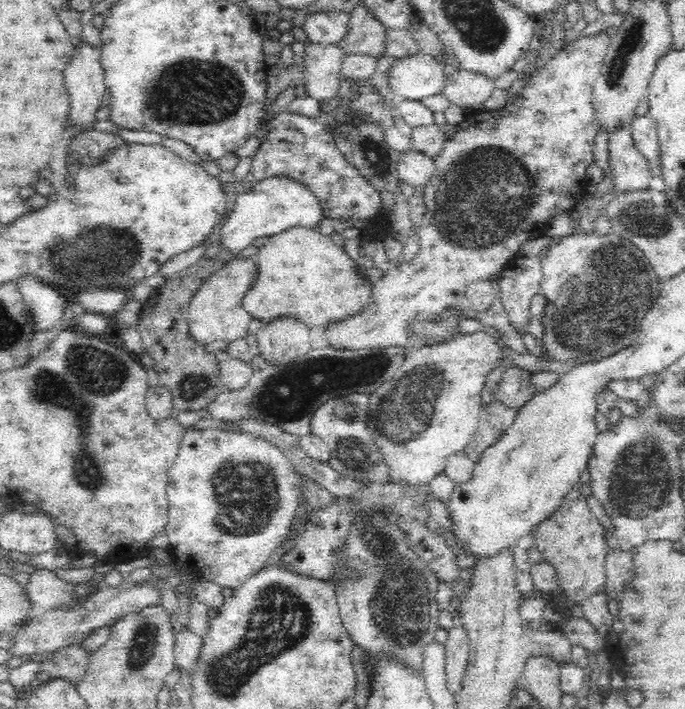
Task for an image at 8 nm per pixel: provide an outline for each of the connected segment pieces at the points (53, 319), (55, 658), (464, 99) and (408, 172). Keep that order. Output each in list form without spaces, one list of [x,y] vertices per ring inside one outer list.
[[[33,274],[20,276],[15,282],[23,301],[28,305],[36,330],[57,329],[65,316],[66,298]]]
[[[81,643],[61,648],[55,654],[47,656],[40,666],[37,684],[44,684],[61,678],[78,686],[87,672],[89,655],[82,649]]]
[[[458,68],[445,79],[442,93],[451,103],[480,108],[494,94],[495,87],[495,81],[487,76]]]
[[[406,148],[398,156],[399,181],[418,187],[427,185],[434,175],[435,162],[432,156],[415,148]]]

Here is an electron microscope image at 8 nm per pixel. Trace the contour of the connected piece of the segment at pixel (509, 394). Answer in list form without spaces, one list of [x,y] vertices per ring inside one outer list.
[[[510,367],[500,378],[495,390],[495,398],[505,402],[510,408],[521,409],[534,395],[536,386],[532,384],[534,372],[520,368]]]

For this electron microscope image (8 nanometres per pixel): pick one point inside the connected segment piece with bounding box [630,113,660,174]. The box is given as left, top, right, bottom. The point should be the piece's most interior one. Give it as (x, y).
(643, 130)

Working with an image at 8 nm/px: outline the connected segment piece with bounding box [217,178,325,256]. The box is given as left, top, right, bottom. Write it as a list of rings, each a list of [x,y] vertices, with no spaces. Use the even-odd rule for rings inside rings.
[[[270,178],[262,182],[253,181],[253,187],[250,192],[244,192],[234,196],[233,207],[229,212],[226,220],[218,228],[219,251],[228,250],[232,254],[238,256],[248,246],[252,246],[252,242],[256,238],[272,237],[279,232],[294,228],[294,227],[314,227],[318,228],[319,222],[324,220],[323,213],[318,205],[318,200],[304,186],[293,182],[288,178]]]

